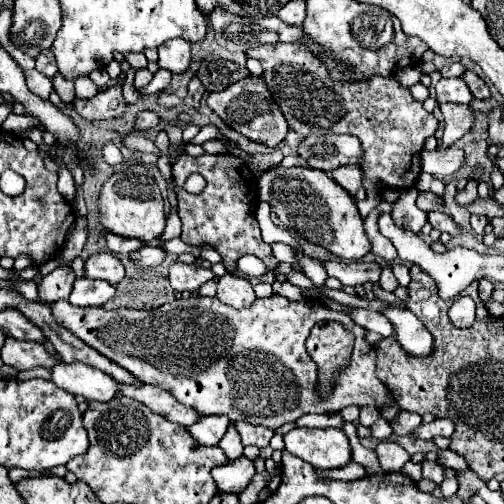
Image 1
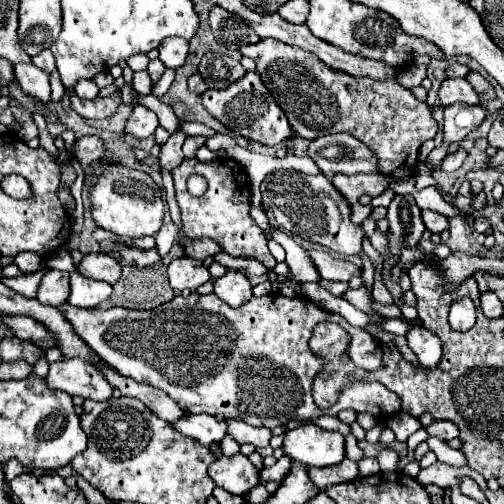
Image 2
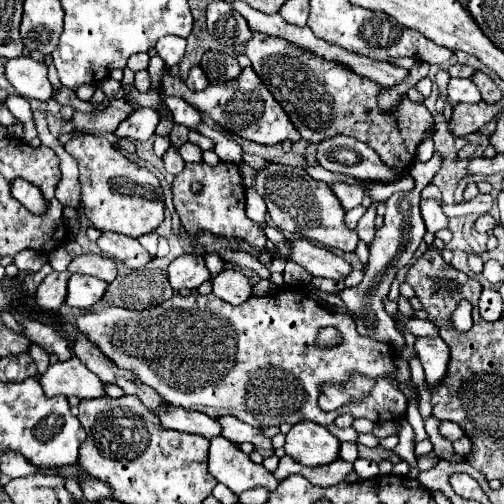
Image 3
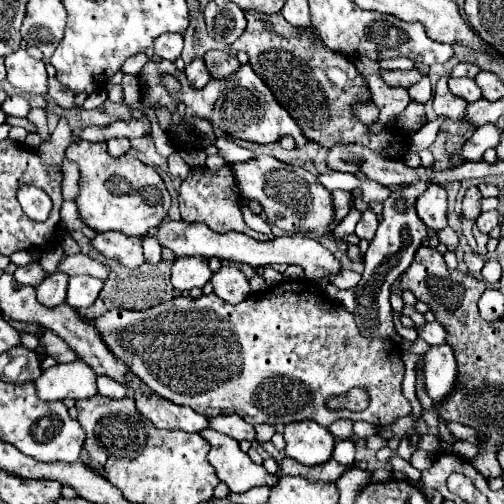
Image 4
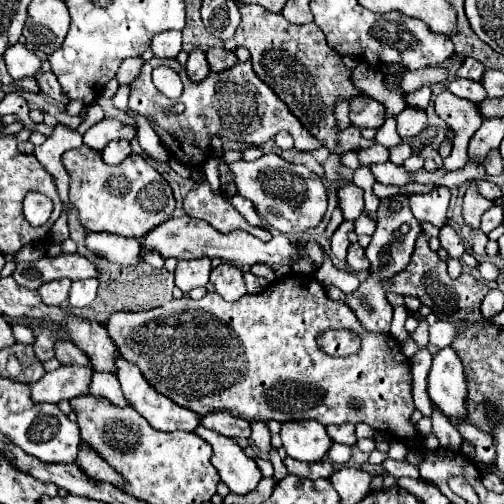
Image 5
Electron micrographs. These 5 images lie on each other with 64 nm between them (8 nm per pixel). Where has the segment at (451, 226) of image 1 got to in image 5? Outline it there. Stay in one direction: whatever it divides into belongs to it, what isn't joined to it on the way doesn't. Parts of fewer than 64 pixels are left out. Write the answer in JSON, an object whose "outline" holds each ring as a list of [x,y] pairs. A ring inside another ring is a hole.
{"outline":[[[434,188],[428,194],[412,194],[410,196],[410,208],[412,214],[420,222],[430,222],[436,228],[442,228],[446,224],[446,210],[450,202],[451,192],[448,188]]]}

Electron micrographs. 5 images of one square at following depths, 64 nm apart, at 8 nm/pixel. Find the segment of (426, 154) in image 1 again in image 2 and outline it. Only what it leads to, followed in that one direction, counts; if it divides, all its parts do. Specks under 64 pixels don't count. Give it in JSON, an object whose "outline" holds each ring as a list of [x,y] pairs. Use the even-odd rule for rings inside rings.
{"outline":[[[458,148],[456,152],[444,156],[444,160],[442,160],[442,164],[440,164],[440,170],[442,170],[442,172],[456,172],[456,170],[462,166],[464,158],[466,158],[466,152],[464,152],[462,148]]]}

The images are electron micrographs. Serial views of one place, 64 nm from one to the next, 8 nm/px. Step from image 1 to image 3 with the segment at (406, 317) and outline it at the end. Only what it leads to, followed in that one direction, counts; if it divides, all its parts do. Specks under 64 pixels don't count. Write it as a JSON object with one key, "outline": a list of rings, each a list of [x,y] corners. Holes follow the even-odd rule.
{"outline":[[[416,336],[414,350],[426,372],[426,382],[430,386],[440,384],[448,366],[448,346],[438,336]]]}

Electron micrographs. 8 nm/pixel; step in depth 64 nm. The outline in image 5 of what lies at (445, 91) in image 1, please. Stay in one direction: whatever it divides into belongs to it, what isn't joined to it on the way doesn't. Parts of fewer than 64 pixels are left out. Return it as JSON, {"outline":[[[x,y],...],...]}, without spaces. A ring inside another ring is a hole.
{"outline":[[[454,78],[450,84],[448,84],[448,90],[460,98],[466,98],[466,100],[472,100],[472,102],[482,102],[486,96],[484,96],[484,88],[480,82],[474,82],[474,80],[468,80],[468,78]]]}

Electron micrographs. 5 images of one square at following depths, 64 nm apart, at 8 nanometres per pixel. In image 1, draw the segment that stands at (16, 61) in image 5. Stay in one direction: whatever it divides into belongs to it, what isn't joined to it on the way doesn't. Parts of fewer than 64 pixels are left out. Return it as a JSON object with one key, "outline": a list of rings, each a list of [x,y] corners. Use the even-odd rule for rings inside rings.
{"outline":[[[24,70],[26,72],[26,84],[28,90],[36,96],[40,96],[42,100],[48,100],[50,92],[52,92],[52,82],[50,78],[46,78],[44,74],[40,74],[38,70]]]}

